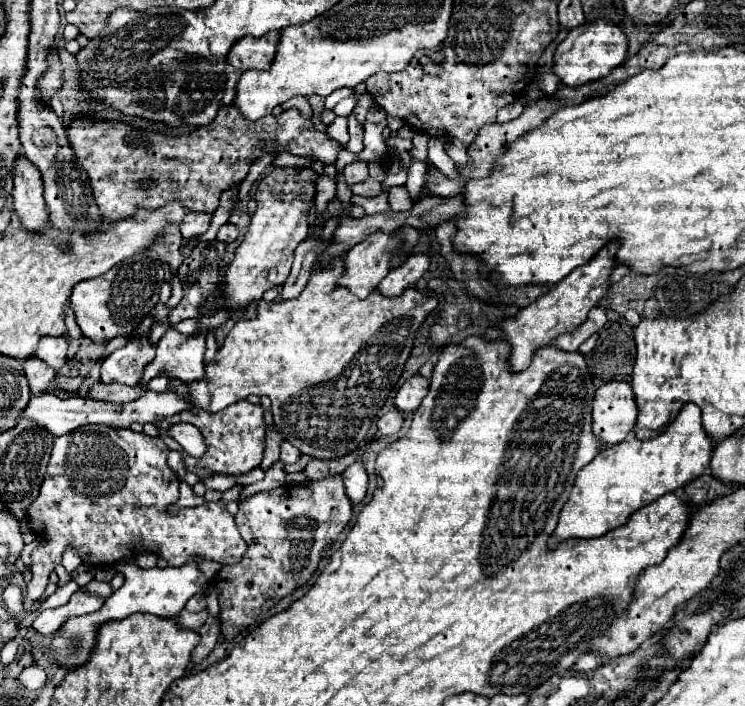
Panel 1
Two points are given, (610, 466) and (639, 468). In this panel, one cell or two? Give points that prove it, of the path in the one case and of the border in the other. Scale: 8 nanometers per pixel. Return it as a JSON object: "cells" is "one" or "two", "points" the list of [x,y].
{"cells":"one","points":[[624,466]]}

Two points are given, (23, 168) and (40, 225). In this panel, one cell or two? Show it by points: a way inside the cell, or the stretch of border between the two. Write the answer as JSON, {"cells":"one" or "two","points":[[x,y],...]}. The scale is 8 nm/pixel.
{"cells":"one","points":[[33,180]]}

